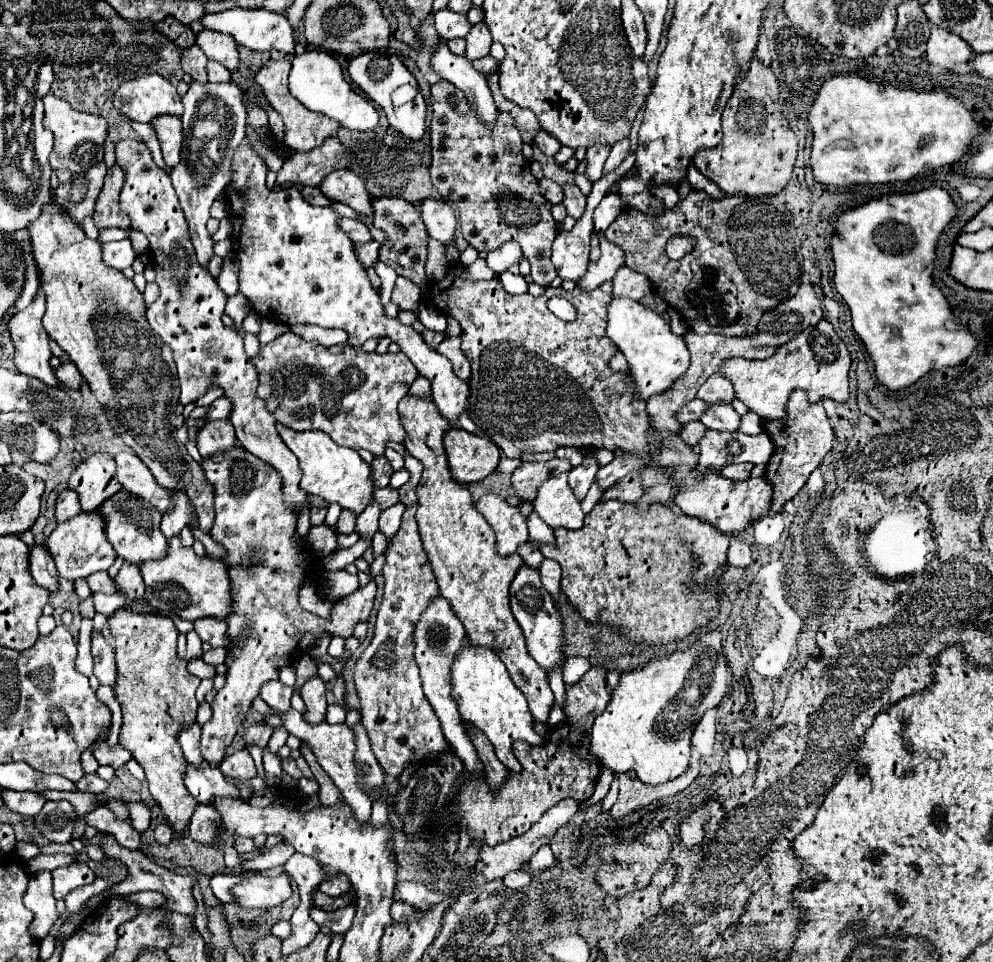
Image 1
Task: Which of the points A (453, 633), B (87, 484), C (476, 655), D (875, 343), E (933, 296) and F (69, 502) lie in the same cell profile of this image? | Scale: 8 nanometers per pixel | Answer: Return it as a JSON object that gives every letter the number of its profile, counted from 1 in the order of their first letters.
{"A":1,"B":2,"C":3,"D":4,"E":4,"F":5}

